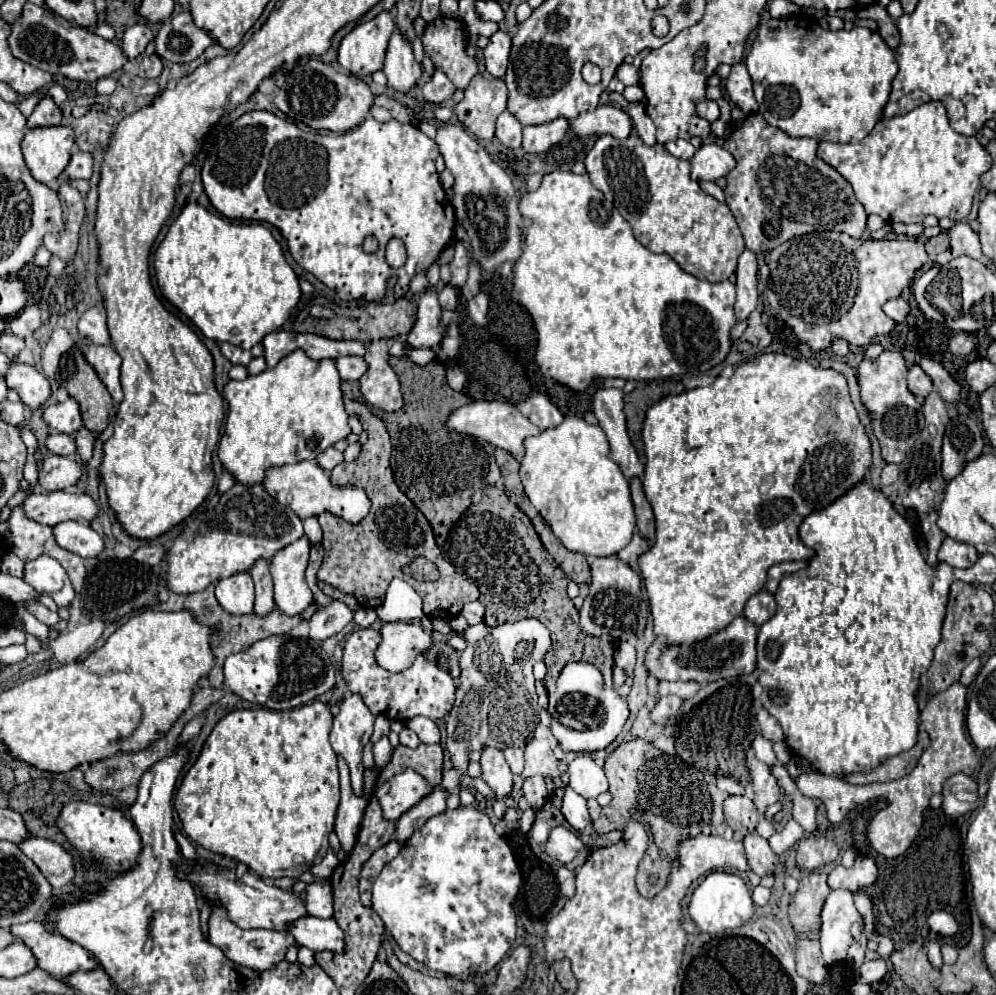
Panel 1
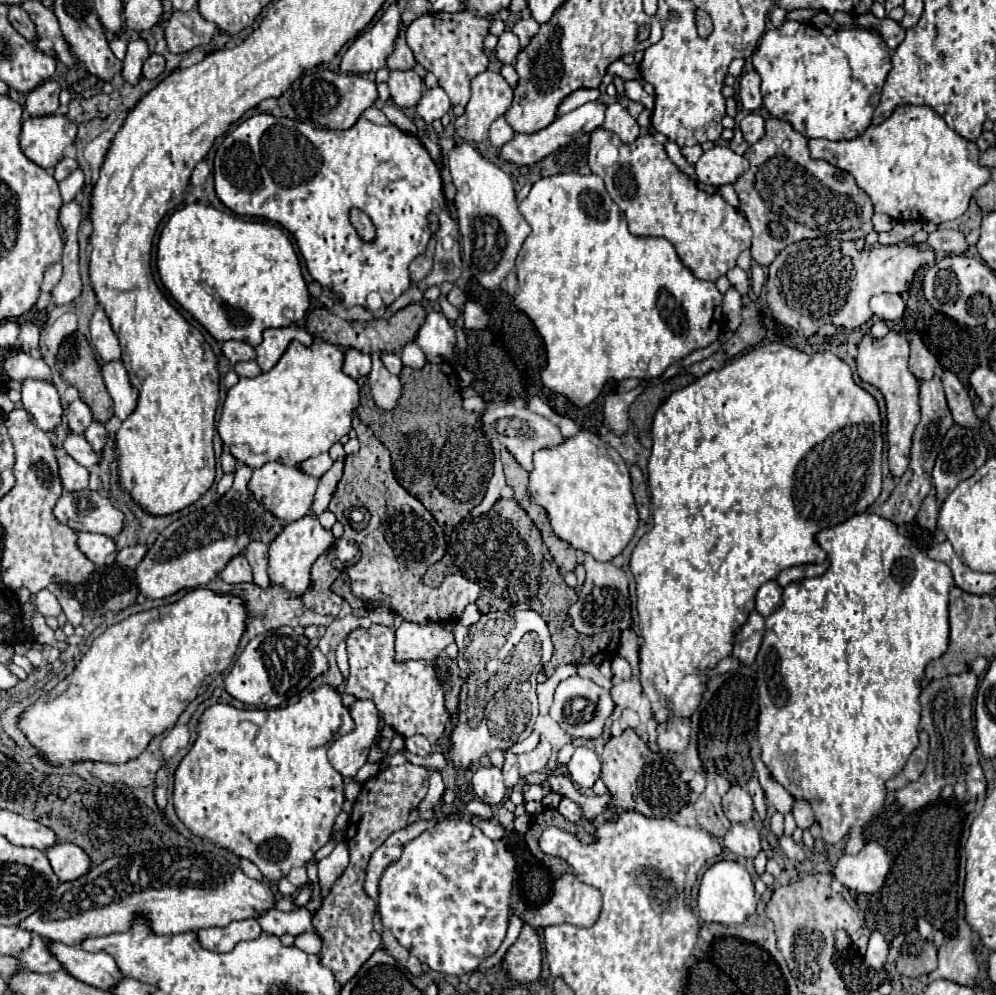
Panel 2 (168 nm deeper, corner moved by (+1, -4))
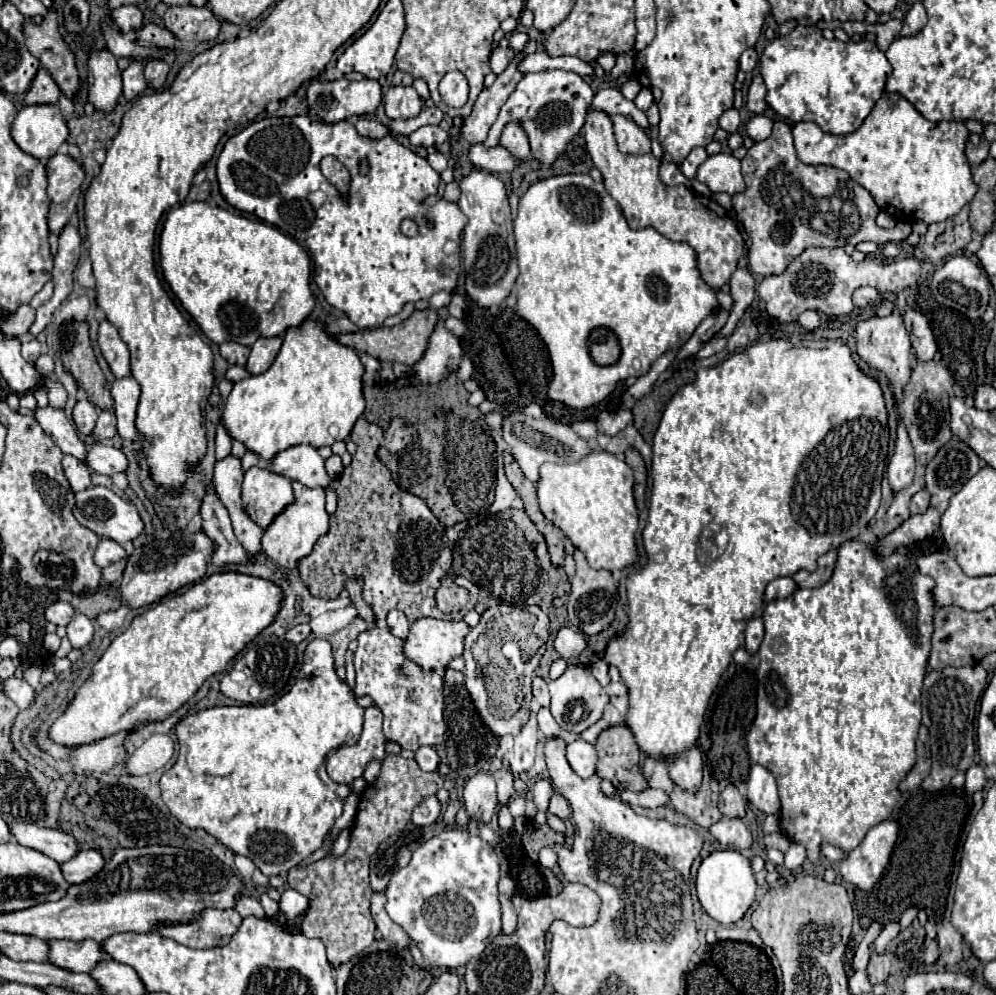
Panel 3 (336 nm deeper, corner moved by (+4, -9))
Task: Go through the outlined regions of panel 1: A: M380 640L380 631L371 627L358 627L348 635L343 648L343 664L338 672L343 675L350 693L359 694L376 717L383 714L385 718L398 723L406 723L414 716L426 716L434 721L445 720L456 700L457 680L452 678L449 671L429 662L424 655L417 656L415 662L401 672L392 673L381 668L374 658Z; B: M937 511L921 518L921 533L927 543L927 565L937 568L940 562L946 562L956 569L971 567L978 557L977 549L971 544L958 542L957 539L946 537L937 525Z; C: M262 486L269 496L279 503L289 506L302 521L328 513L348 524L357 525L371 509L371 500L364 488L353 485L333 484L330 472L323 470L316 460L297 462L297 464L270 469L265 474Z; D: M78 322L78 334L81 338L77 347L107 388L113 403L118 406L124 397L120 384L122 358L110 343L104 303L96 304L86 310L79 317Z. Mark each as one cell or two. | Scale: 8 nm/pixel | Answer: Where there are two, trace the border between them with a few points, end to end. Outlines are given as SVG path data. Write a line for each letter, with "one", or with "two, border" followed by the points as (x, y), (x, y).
A: one
B: two, border (946, 537), (942, 540), (937, 550), (939, 563)
C: one
D: two, border (81, 337), (84, 335), (94, 342), (110, 344)

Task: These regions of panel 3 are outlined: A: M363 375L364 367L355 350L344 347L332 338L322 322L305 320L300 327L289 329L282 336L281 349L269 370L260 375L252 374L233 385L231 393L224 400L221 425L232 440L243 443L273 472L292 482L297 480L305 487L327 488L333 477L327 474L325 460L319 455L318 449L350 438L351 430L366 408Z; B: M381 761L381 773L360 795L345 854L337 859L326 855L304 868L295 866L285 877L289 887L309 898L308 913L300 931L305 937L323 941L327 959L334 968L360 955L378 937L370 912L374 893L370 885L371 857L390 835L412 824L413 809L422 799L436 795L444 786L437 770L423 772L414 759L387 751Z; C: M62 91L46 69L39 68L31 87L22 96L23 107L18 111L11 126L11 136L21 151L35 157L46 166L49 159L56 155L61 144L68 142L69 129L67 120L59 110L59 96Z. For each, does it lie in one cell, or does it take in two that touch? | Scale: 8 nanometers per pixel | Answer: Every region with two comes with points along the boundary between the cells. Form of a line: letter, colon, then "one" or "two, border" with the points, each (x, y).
A: two, border (317, 450), (308, 444), (289, 446), (285, 450), (278, 452), (268, 464)
B: one
C: two, border (57, 104), (31, 104), (24, 106)

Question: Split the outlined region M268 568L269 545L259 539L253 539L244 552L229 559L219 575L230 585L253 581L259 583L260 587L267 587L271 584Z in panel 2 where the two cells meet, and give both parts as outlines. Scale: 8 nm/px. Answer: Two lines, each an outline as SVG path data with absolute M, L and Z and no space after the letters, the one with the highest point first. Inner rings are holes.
M253 539L246 550L245 556L253 570L253 582L259 583L260 587L267 587L271 584L268 575L269 568L269 545L259 539Z
M244 552L233 555L224 569L219 572L219 575L230 585L253 581L253 570Z

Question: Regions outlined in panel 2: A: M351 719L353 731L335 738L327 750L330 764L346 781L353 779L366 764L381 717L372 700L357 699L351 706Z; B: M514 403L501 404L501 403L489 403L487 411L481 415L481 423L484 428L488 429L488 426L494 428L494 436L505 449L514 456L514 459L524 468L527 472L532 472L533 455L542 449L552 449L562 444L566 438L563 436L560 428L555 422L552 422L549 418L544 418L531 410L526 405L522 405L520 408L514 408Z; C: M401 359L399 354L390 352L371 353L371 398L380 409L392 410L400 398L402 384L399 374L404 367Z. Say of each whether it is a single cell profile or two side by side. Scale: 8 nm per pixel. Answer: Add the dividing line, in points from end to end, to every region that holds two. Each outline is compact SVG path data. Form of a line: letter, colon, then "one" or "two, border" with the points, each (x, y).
A: one
B: one
C: two, border (379, 353), (379, 358), (385, 367), (391, 373), (398, 376)

